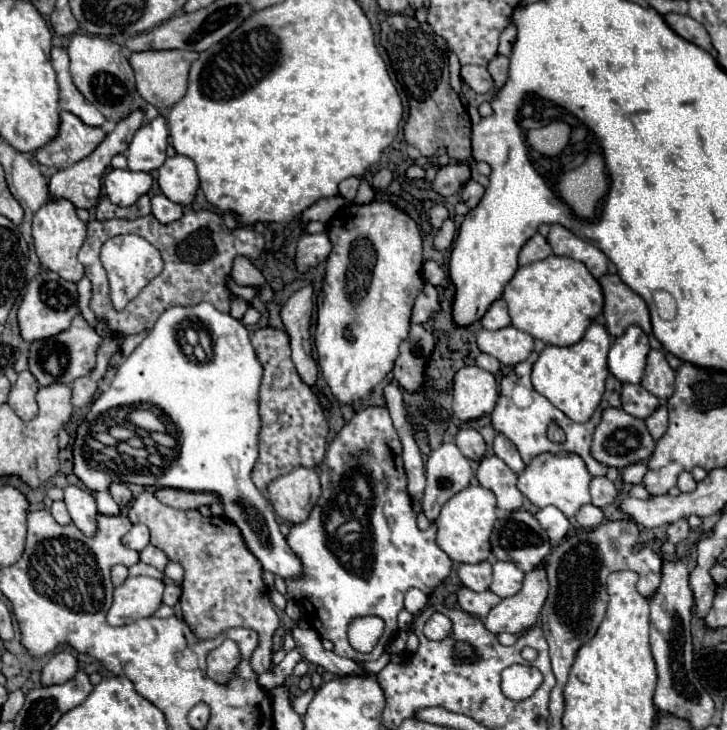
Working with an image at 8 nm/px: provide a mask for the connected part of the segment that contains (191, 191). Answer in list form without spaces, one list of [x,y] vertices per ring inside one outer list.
[[[174,155],[164,161],[158,169],[158,185],[170,201],[180,205],[190,205],[198,189],[196,165],[186,155]]]

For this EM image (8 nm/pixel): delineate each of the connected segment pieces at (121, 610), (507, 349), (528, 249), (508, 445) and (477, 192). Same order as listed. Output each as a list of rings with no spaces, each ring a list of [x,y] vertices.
[[[128,577],[124,585],[114,589],[114,603],[108,611],[108,623],[128,625],[138,617],[152,617],[162,605],[162,593],[164,593],[164,581],[158,581],[154,577]]]
[[[508,325],[498,331],[482,329],[476,335],[476,343],[482,353],[496,357],[502,365],[518,365],[528,359],[534,349],[534,337]]]
[[[540,233],[534,235],[520,251],[520,265],[530,265],[534,261],[540,261],[540,259],[546,259],[548,255],[552,255],[552,249],[546,241],[546,237],[542,237]]]
[[[502,433],[496,435],[496,439],[494,439],[494,453],[496,453],[500,459],[504,459],[504,463],[506,463],[514,473],[524,471],[526,465],[522,463],[516,445],[514,445],[506,435],[502,435]]]
[[[470,179],[470,181],[464,185],[464,191],[462,191],[462,201],[464,201],[470,209],[474,209],[474,207],[480,203],[482,195],[484,195],[484,187],[482,187],[478,181]]]

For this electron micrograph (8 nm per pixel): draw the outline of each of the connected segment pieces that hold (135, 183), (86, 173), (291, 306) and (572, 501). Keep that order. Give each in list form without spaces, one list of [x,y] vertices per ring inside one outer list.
[[[112,169],[106,179],[106,195],[118,207],[130,207],[144,193],[150,191],[152,175],[150,173],[134,173],[128,169]]]
[[[138,109],[138,111],[130,113],[130,117],[122,119],[120,123],[116,123],[116,129],[94,149],[94,153],[90,153],[82,161],[74,163],[72,167],[62,169],[62,171],[58,171],[56,175],[50,177],[50,185],[48,185],[50,187],[50,195],[52,197],[64,197],[64,199],[72,201],[78,209],[92,209],[92,207],[96,207],[98,205],[98,197],[100,197],[100,181],[102,181],[102,175],[110,169],[110,159],[116,153],[126,153],[126,149],[130,145],[130,139],[140,129],[142,121],[144,121],[144,111]]]
[[[312,285],[302,287],[294,297],[286,301],[282,307],[282,322],[285,330],[290,335],[290,347],[292,347],[292,361],[302,377],[302,381],[310,383],[314,387],[316,383],[316,361],[312,359],[312,347],[310,347],[310,317],[312,317]]]
[[[542,453],[518,477],[518,489],[536,507],[542,509],[542,507],[554,505],[566,517],[572,517],[582,505],[590,503],[590,493],[588,493],[590,481],[592,481],[592,475],[588,473],[582,457],[578,457],[576,453],[556,453],[556,455],[554,453]]]

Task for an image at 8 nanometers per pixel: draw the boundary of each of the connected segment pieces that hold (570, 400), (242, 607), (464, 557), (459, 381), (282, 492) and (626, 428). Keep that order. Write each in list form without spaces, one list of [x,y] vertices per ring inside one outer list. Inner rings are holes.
[[[596,321],[590,323],[584,337],[570,347],[546,345],[546,349],[540,353],[532,369],[534,389],[542,393],[552,405],[562,409],[572,421],[578,423],[588,421],[596,411],[604,393],[604,383],[608,377],[608,365],[606,365],[608,349],[610,349],[610,337],[606,333],[606,327]]]
[[[140,493],[132,505],[128,519],[132,523],[144,523],[150,529],[150,543],[162,549],[170,561],[180,561],[186,569],[182,583],[182,615],[188,627],[198,639],[214,639],[232,627],[250,627],[260,635],[258,653],[252,655],[252,669],[266,673],[272,659],[272,637],[278,629],[276,607],[270,601],[268,589],[262,581],[262,565],[238,537],[238,527],[224,517],[214,517],[214,523],[202,517],[198,511],[180,511],[160,503],[152,493]],[[226,545],[226,549],[216,549]]]
[[[470,485],[456,493],[440,511],[436,521],[438,525],[438,545],[440,549],[458,563],[480,563],[492,559],[490,551],[490,533],[496,521],[496,501],[490,489],[482,489],[480,485]]]
[[[468,365],[454,375],[452,395],[452,413],[460,421],[480,419],[482,415],[494,411],[498,385],[492,373],[480,369],[478,365]]]
[[[298,467],[268,485],[268,499],[274,511],[288,523],[306,521],[320,493],[318,473],[308,467]]]
[[[608,407],[602,413],[602,421],[596,427],[594,433],[594,441],[592,441],[592,457],[608,467],[616,467],[616,469],[624,469],[632,463],[640,463],[646,461],[654,451],[654,439],[650,437],[646,423],[642,419],[630,417],[624,409],[616,409],[616,407]]]

